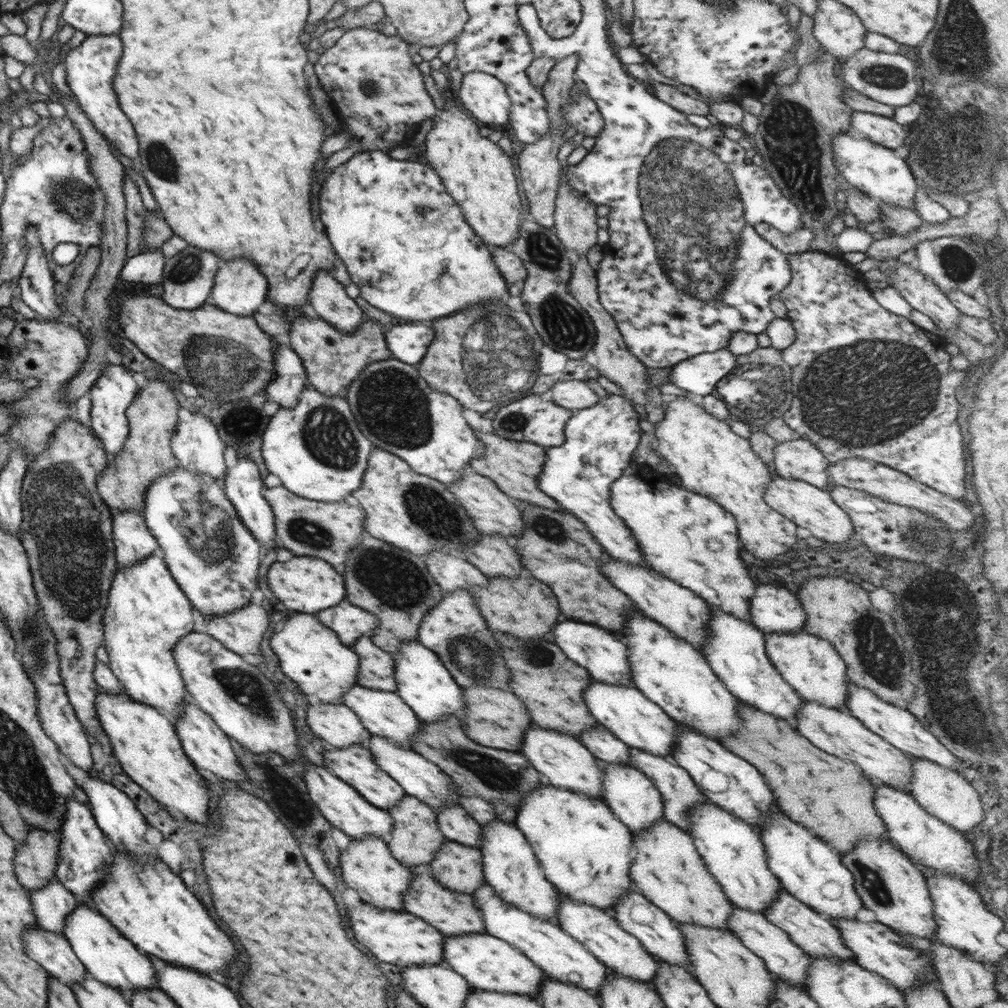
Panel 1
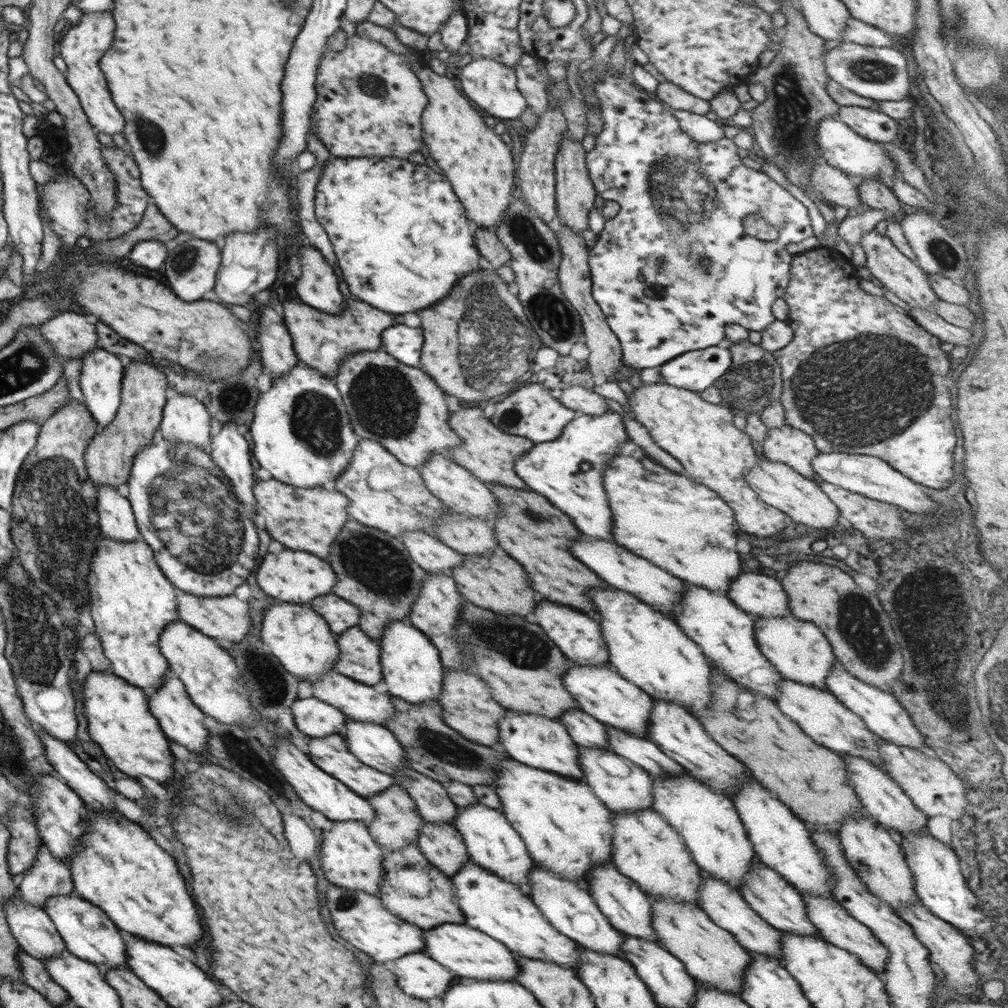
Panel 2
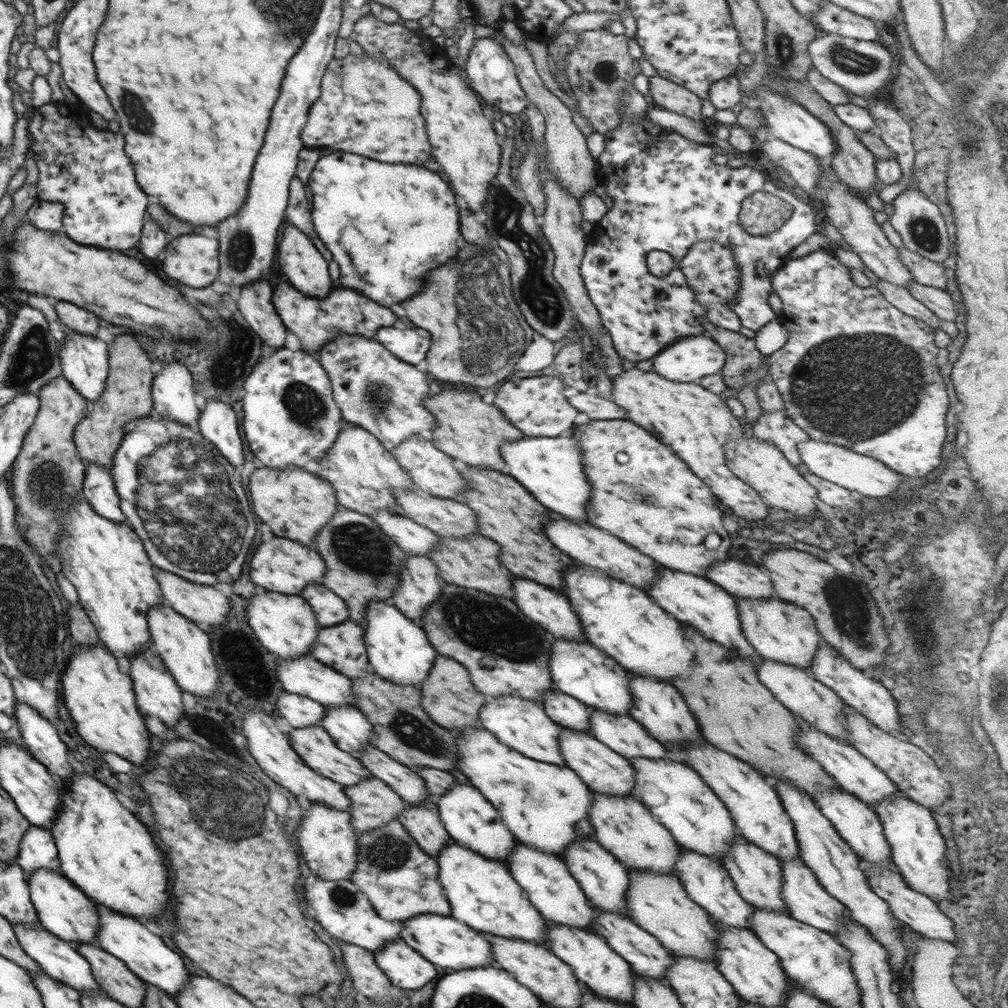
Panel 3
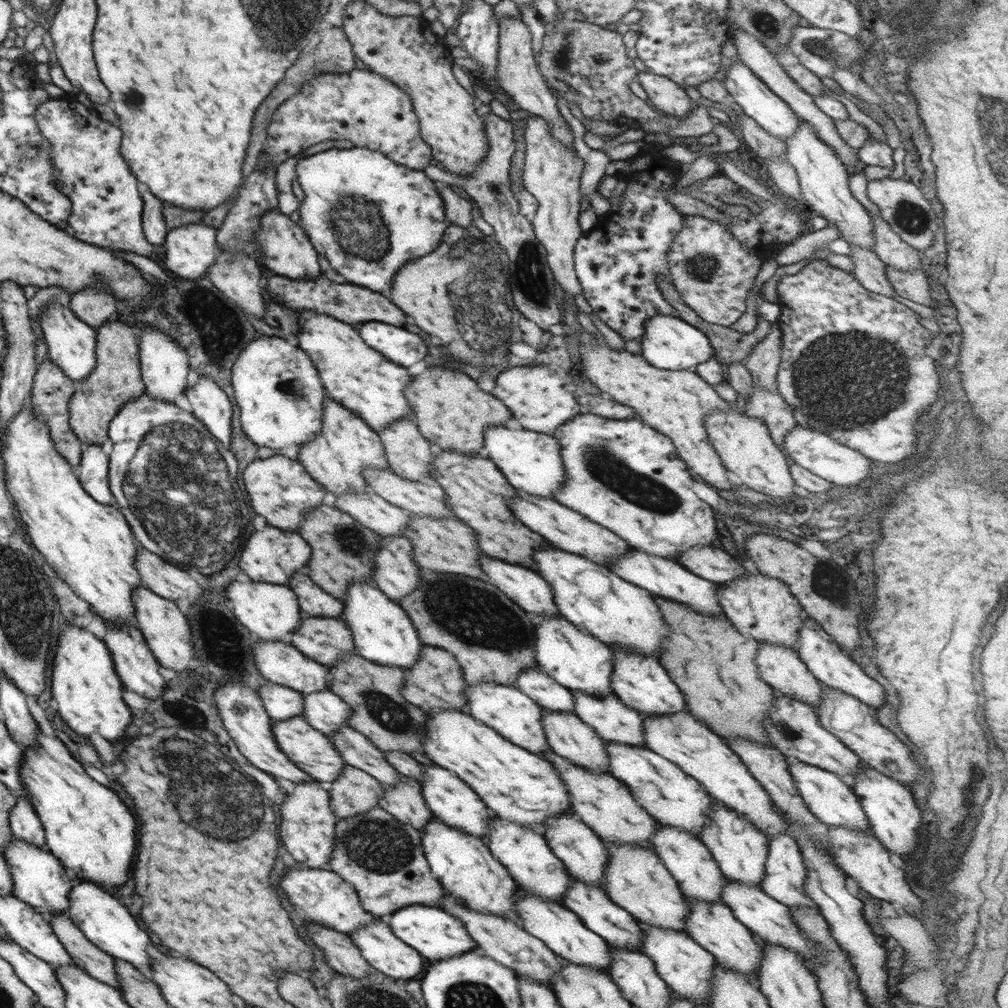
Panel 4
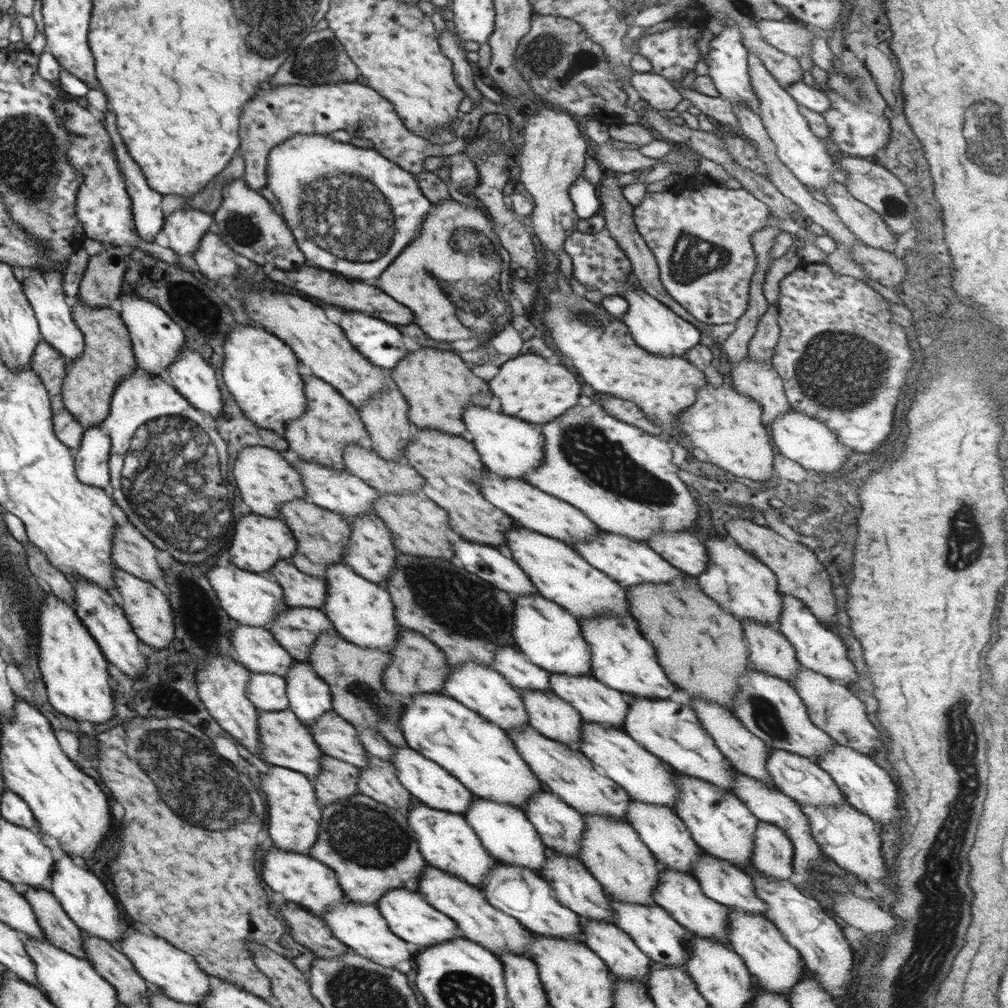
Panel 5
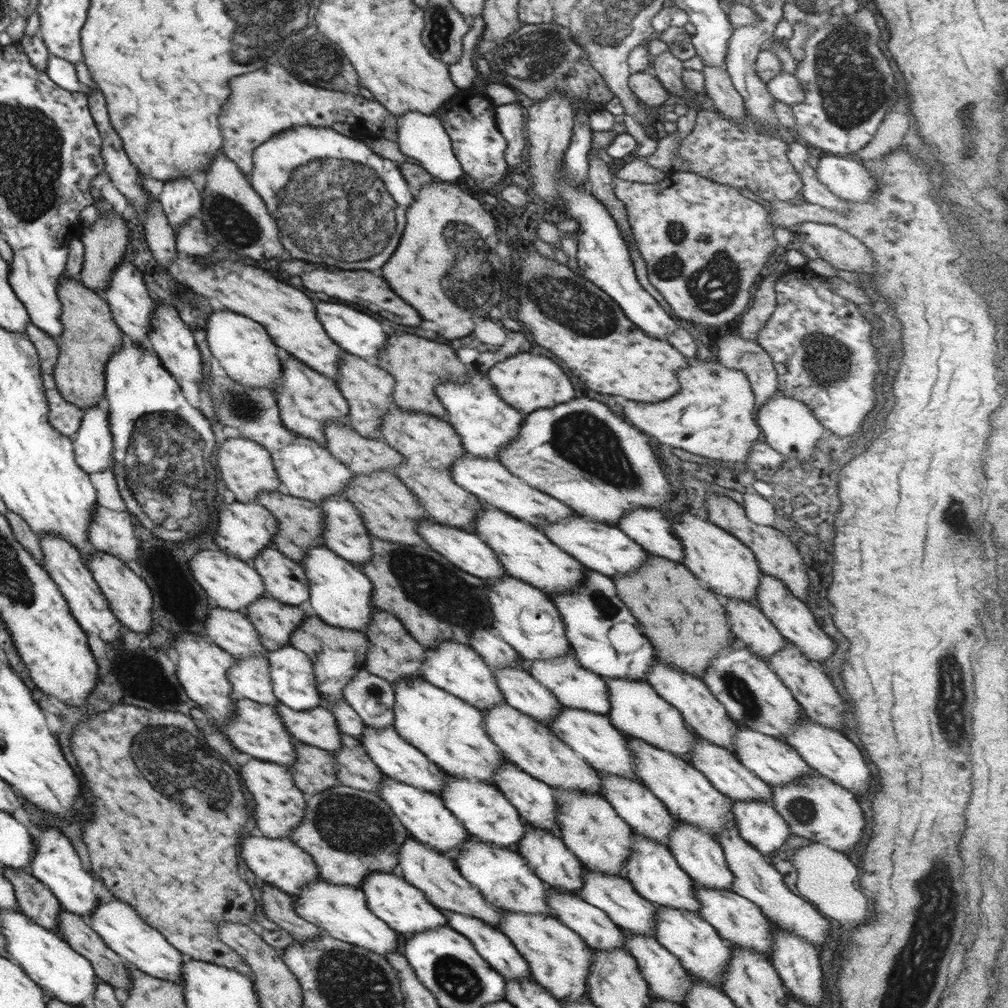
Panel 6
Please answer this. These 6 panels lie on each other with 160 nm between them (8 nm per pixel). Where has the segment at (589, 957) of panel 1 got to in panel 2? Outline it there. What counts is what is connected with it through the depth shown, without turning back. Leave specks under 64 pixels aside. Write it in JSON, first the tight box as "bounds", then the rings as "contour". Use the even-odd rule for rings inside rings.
{"bounds":[450,860,580,970],"contour":[[[471,860],[464,863],[456,876],[452,876],[450,880],[456,888],[456,900],[468,927],[480,930],[500,941],[515,955],[530,960],[553,962],[577,970],[580,960],[578,944],[552,927],[538,907],[532,903],[532,899],[520,892],[516,884],[512,885],[494,876],[493,872]]]}

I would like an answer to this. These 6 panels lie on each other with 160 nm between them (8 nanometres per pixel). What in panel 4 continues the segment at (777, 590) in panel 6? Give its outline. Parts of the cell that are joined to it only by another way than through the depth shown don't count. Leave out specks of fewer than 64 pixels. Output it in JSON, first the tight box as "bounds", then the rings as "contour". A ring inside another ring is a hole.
{"bounds":[795,617,884,712],"contour":[[[806,617],[804,619],[799,630],[799,642],[795,649],[807,669],[822,684],[856,697],[862,703],[870,706],[874,712],[884,704],[884,688],[880,683],[866,675],[860,666],[851,659],[850,653],[841,649],[840,645],[813,618]]]}

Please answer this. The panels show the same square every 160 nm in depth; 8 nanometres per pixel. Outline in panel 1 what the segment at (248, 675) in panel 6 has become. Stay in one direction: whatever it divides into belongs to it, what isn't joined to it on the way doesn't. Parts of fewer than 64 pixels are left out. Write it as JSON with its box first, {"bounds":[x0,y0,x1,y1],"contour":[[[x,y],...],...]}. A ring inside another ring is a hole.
{"bounds":[306,702,372,748],"contour":[[[342,702],[310,705],[306,722],[310,730],[332,748],[362,746],[372,735],[358,715]]]}

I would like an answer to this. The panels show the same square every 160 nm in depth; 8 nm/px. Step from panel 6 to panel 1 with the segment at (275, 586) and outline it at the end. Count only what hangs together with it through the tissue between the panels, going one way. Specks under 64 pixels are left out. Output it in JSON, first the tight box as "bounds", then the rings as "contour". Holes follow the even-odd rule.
{"bounds":[316,599,379,646],"contour":[[[346,599],[320,611],[316,617],[324,626],[336,632],[346,646],[352,646],[361,636],[372,635],[379,625],[379,620],[371,612],[358,608]]]}

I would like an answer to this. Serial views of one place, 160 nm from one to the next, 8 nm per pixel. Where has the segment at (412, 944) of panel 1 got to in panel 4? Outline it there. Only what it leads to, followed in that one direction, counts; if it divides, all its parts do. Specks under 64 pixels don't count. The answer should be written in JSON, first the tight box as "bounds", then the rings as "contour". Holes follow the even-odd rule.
{"bounds":[280,862,381,936],"contour":[[[297,862],[294,866],[288,866],[288,870],[284,872],[280,888],[294,906],[300,906],[306,912],[309,922],[316,922],[320,926],[337,930],[344,935],[350,936],[358,928],[374,924],[381,919],[366,912],[356,890],[332,870],[310,868]]]}

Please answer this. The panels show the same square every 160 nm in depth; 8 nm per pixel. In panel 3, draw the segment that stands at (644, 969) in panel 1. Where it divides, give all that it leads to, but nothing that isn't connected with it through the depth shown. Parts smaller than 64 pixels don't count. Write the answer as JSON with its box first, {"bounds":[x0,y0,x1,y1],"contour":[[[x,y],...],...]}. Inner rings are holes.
{"bounds":[507,841,595,932],"contour":[[[518,841],[512,847],[511,855],[508,855],[507,865],[511,876],[524,890],[529,902],[546,921],[595,932],[595,908],[584,895],[578,881],[571,876],[567,864],[562,859]]]}

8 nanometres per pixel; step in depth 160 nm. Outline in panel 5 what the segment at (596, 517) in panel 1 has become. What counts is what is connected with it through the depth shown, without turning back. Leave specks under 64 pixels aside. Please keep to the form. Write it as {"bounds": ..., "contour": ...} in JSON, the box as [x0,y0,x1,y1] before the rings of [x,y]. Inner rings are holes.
{"bounds":[464,406,544,481],"contour":[[[468,406],[464,410],[464,425],[470,442],[478,451],[486,469],[502,478],[524,481],[528,472],[540,468],[540,464],[544,462],[544,436],[534,424],[514,416],[506,416],[501,412],[494,412],[491,408]]]}

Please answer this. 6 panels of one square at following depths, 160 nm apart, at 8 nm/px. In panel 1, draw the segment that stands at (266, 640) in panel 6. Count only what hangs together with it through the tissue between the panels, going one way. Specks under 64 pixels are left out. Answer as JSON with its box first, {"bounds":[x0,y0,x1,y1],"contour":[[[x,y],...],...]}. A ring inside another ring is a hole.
{"bounds":[350,635,397,692],"contour":[[[366,635],[350,647],[359,656],[358,685],[384,692],[397,692],[392,654],[378,648],[371,637]]]}

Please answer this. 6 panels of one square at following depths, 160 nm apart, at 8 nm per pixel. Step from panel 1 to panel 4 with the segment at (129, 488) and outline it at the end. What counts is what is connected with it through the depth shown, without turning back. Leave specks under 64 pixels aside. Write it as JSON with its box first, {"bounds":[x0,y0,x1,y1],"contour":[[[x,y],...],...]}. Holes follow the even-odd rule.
{"bounds":[68,319,145,446],"contour":[[[115,319],[102,323],[95,331],[96,366],[83,382],[78,382],[72,400],[68,401],[70,427],[84,446],[103,445],[110,441],[108,430],[112,418],[119,414],[124,404],[145,393],[139,359],[138,328]]]}

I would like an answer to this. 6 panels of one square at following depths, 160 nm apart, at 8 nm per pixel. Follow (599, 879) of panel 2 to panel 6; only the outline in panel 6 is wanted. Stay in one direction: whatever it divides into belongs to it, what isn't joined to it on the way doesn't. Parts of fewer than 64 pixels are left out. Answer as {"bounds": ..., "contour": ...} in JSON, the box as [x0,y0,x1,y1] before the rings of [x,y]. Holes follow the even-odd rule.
{"bounds":[493,761,561,838],"contour":[[[504,761],[493,774],[493,784],[510,801],[510,804],[518,810],[519,815],[524,820],[541,829],[548,829],[558,838],[561,836],[561,828],[555,815],[557,807],[555,789],[549,784],[530,776],[513,762]]]}

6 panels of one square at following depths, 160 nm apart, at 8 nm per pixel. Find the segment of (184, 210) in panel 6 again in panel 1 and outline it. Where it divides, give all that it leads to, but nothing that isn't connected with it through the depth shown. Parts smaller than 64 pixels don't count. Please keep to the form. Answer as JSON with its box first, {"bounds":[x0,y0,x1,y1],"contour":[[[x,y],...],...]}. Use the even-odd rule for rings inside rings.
{"bounds":[161,245,221,310],"contour":[[[192,245],[186,246],[184,250],[168,257],[165,261],[161,282],[164,293],[161,298],[166,301],[166,304],[177,309],[194,310],[196,307],[202,306],[210,301],[215,274],[221,265],[221,258],[213,252]]]}

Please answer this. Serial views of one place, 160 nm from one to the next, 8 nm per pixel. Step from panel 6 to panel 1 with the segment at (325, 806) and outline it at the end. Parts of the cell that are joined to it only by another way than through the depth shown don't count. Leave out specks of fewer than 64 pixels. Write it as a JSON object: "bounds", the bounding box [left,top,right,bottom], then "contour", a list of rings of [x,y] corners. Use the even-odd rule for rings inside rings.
{"bounds":[404,867,487,937],"contour":[[[409,867],[409,871],[412,874],[412,884],[410,884],[408,892],[404,894],[406,912],[437,928],[446,937],[467,935],[468,933],[487,933],[480,909],[476,907],[476,902],[471,895],[450,892],[450,890],[442,888],[430,873],[420,874],[416,868],[411,867]]]}

